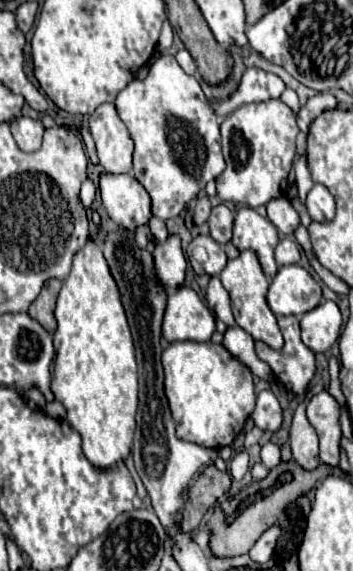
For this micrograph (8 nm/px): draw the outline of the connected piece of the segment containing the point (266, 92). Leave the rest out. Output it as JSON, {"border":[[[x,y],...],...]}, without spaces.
{"border":[[[247,67],[245,73],[241,75],[239,87],[227,99],[207,99],[207,105],[213,109],[213,113],[219,119],[225,119],[245,103],[279,99],[283,91],[285,91],[285,83],[277,75],[257,67]]]}

